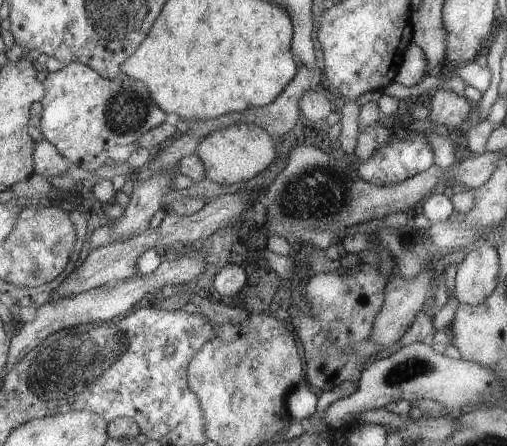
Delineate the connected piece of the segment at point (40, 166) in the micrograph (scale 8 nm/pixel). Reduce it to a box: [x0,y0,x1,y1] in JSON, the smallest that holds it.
[34,138,72,181]

